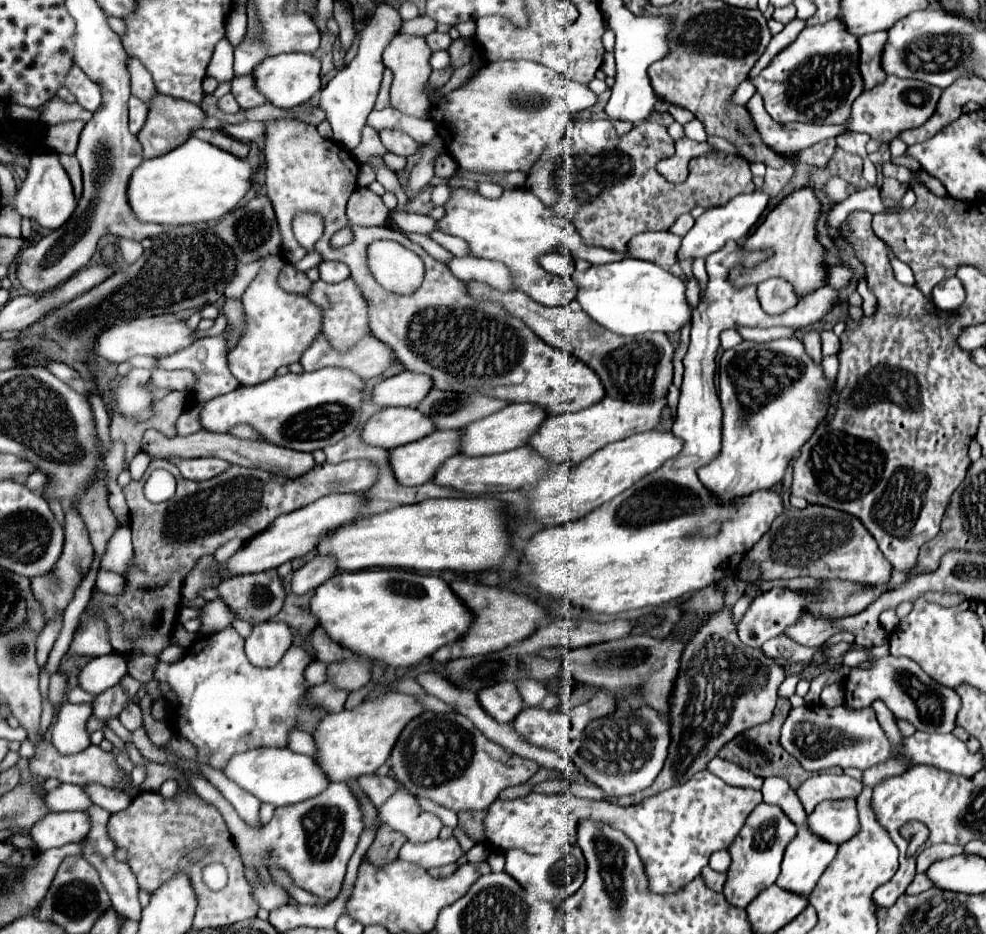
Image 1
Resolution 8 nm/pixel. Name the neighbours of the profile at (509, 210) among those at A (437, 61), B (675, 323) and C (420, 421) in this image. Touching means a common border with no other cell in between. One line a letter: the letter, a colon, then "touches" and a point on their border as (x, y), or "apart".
A: apart
B: touches (575, 288)
C: apart

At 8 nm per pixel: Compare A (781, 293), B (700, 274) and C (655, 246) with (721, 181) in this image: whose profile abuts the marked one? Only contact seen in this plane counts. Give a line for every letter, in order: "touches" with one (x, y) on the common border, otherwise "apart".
A: apart
B: apart
C: touches (645, 232)

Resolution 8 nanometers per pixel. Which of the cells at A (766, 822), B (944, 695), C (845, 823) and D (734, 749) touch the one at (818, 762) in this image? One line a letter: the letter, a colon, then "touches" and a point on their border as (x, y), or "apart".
A: apart
B: touches (855, 708)
C: apart
D: touches (789, 752)

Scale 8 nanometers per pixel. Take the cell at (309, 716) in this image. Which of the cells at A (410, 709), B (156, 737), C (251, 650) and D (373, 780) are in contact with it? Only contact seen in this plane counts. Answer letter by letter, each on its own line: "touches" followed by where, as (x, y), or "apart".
A: touches (318, 723)
B: touches (171, 726)
C: touches (259, 666)
D: apart

